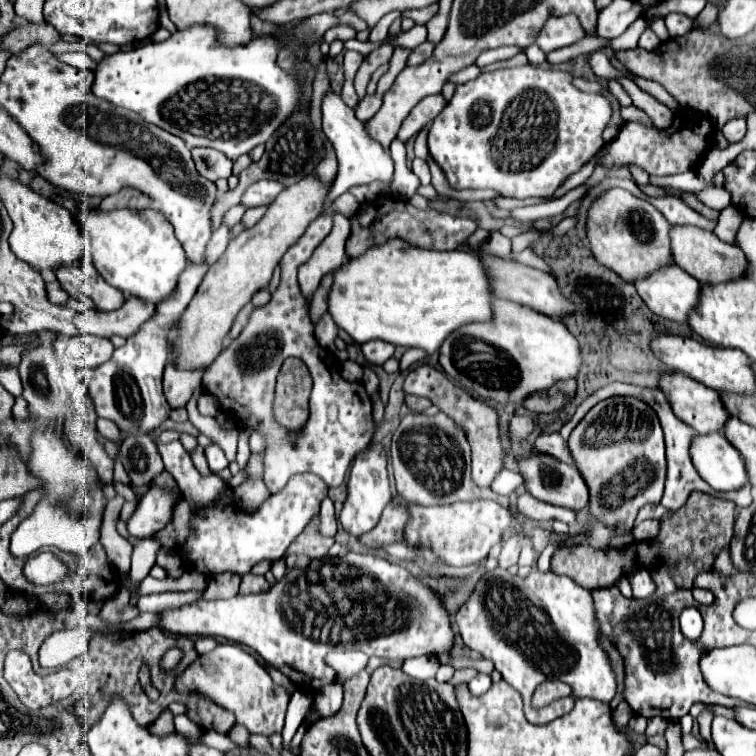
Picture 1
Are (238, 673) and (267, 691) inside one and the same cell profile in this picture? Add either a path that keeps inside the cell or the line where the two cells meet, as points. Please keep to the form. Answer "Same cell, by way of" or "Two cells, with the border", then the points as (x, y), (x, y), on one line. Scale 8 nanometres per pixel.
Same cell, by way of (266, 688)

